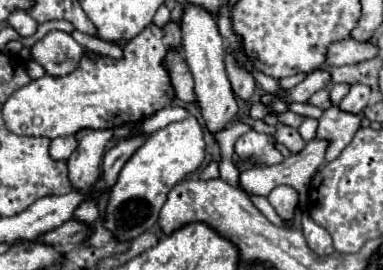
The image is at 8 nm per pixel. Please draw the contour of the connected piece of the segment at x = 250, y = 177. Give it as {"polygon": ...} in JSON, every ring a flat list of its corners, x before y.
{"polygon":[[314,139,310,143,306,143,306,147,284,159,278,165,260,165,260,167,252,167,240,173,240,187,248,193,248,195,268,195,274,187,278,185,290,185,298,191,300,195,300,203,306,205,308,201,308,185,312,175,318,171,318,167,324,163,324,151,326,151,328,143]]}

